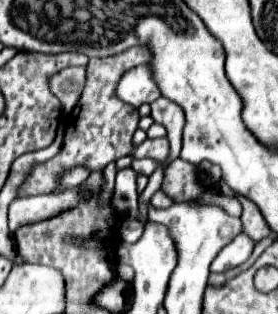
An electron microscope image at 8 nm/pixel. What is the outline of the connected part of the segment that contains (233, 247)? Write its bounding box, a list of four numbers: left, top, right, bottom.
[211,234,255,272]

